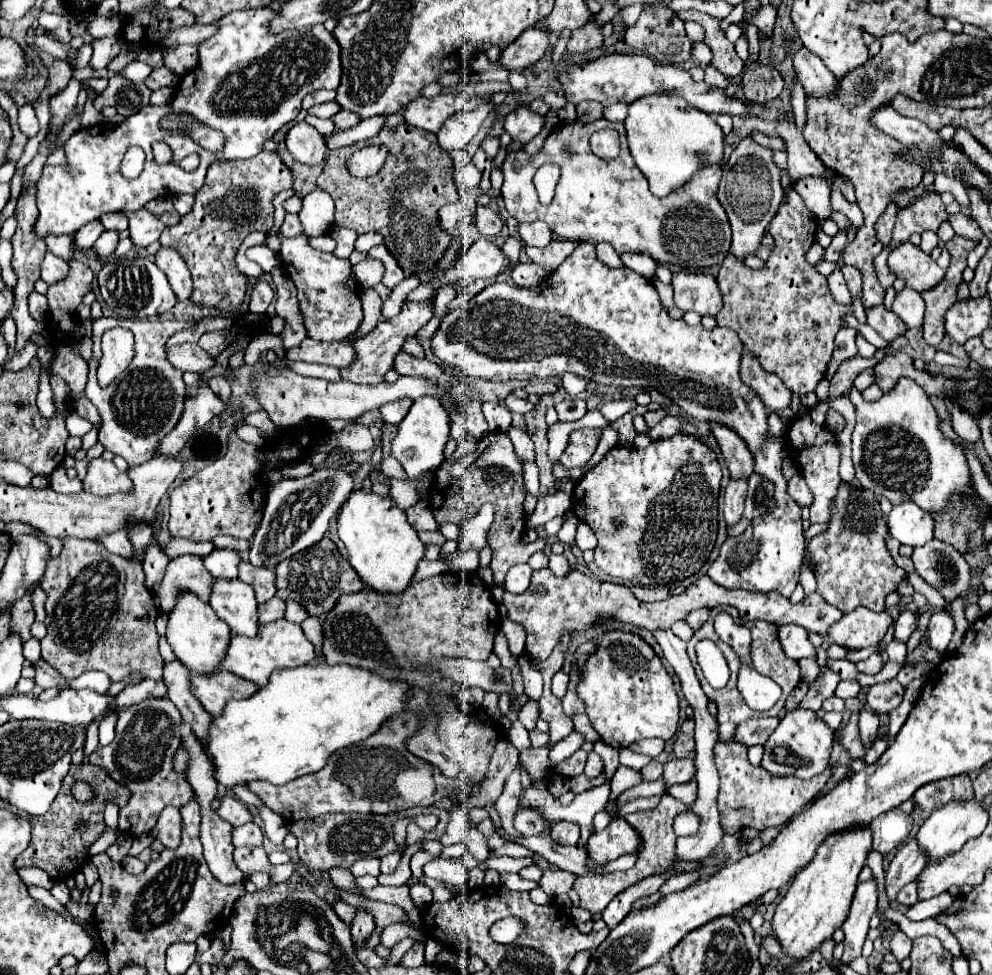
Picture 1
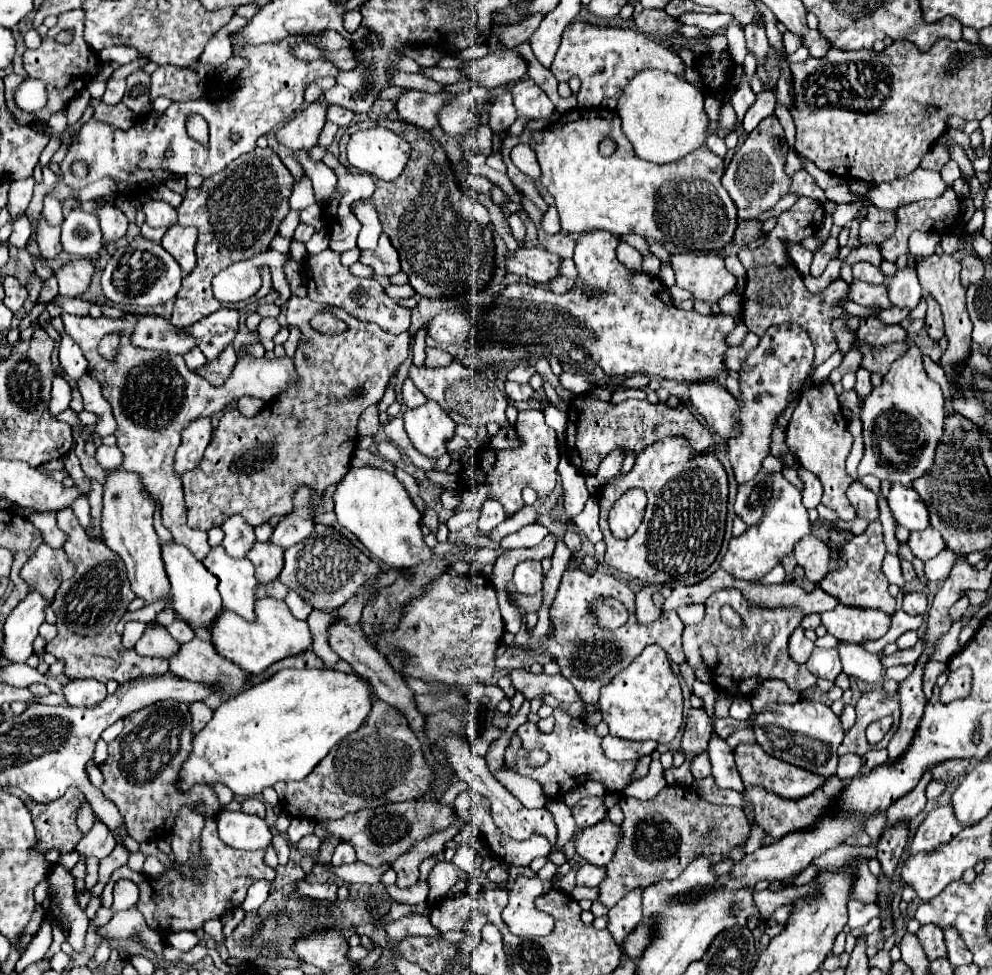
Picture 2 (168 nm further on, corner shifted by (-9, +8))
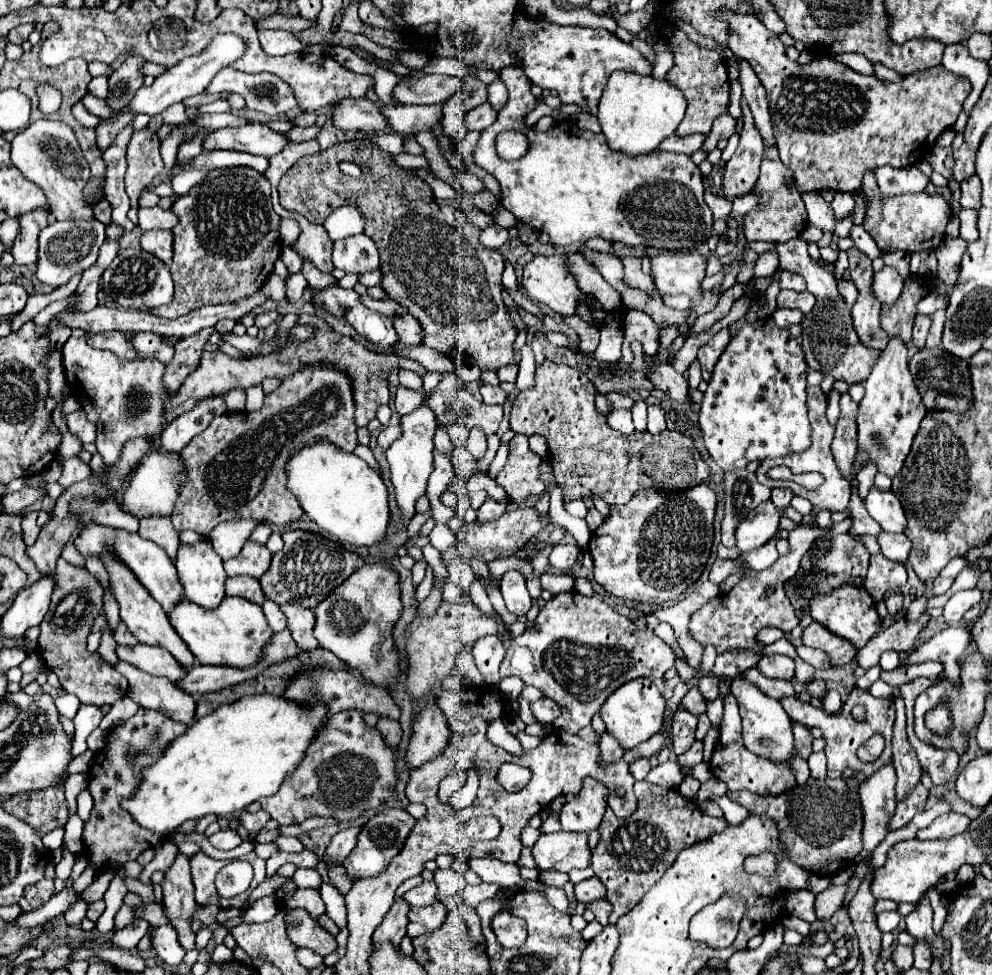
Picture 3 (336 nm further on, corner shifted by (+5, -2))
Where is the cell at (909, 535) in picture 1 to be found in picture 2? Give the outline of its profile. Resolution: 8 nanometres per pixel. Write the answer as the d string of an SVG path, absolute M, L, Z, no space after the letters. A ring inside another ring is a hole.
M891 483L887 503L893 511L895 521L909 531L921 531L929 525L927 507L921 501L919 493L913 491L913 487L903 487L903 483Z

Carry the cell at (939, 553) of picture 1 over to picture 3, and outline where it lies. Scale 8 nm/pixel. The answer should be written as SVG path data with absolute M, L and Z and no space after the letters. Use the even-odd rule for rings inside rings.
M881 533L879 535L879 545L881 551L887 559L897 561L897 563L907 563L909 553L913 549L913 543L905 535L893 535L893 533Z

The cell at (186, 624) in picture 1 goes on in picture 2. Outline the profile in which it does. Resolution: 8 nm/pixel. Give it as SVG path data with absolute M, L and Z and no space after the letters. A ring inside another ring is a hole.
M163 543L161 545L161 559L165 563L165 571L167 577L171 581L171 593L173 593L173 607L175 611L189 621L195 629L209 629L211 621L217 617L217 613L221 611L221 599L219 599L219 591L217 591L217 583L215 583L215 575L211 575L211 571L207 571L203 567L201 561L197 561L191 551L187 551L187 547L179 545L179 543Z

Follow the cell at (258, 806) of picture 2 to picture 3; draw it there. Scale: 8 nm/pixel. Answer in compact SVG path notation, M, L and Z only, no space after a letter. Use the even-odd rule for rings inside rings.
M243 811L243 813L239 815L239 821L241 821L241 825L243 825L249 833L255 833L255 831L263 829L263 825L269 821L269 813L265 813L265 811L257 811L257 813Z

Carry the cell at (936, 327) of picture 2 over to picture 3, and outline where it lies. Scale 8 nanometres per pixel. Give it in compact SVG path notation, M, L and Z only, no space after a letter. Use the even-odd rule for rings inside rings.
M917 315L915 317L915 327L913 327L913 343L917 349L925 347L925 339L931 329L931 317L929 315Z

